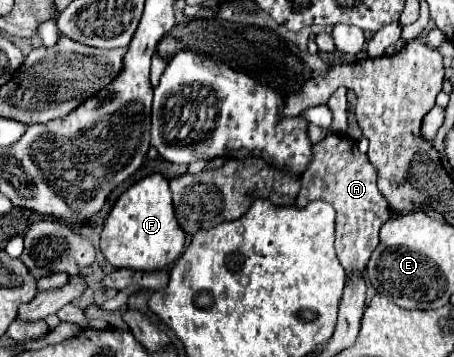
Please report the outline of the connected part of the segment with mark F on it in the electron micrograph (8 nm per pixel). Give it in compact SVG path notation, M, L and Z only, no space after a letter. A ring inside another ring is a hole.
M161 173L147 175L131 189L127 189L111 209L109 217L103 223L101 233L101 251L105 259L121 269L135 269L135 271L157 271L173 265L177 257L183 253L185 247L185 231L179 227L173 203L169 181Z

